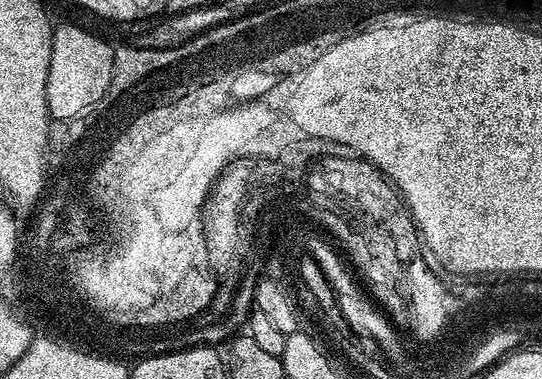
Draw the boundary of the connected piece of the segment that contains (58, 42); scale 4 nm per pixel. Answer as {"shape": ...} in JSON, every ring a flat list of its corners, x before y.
{"shape":[[57,24,51,42,51,66,47,74,47,106,54,121,82,116,98,107,111,84,114,45,100,40,77,24]]}

